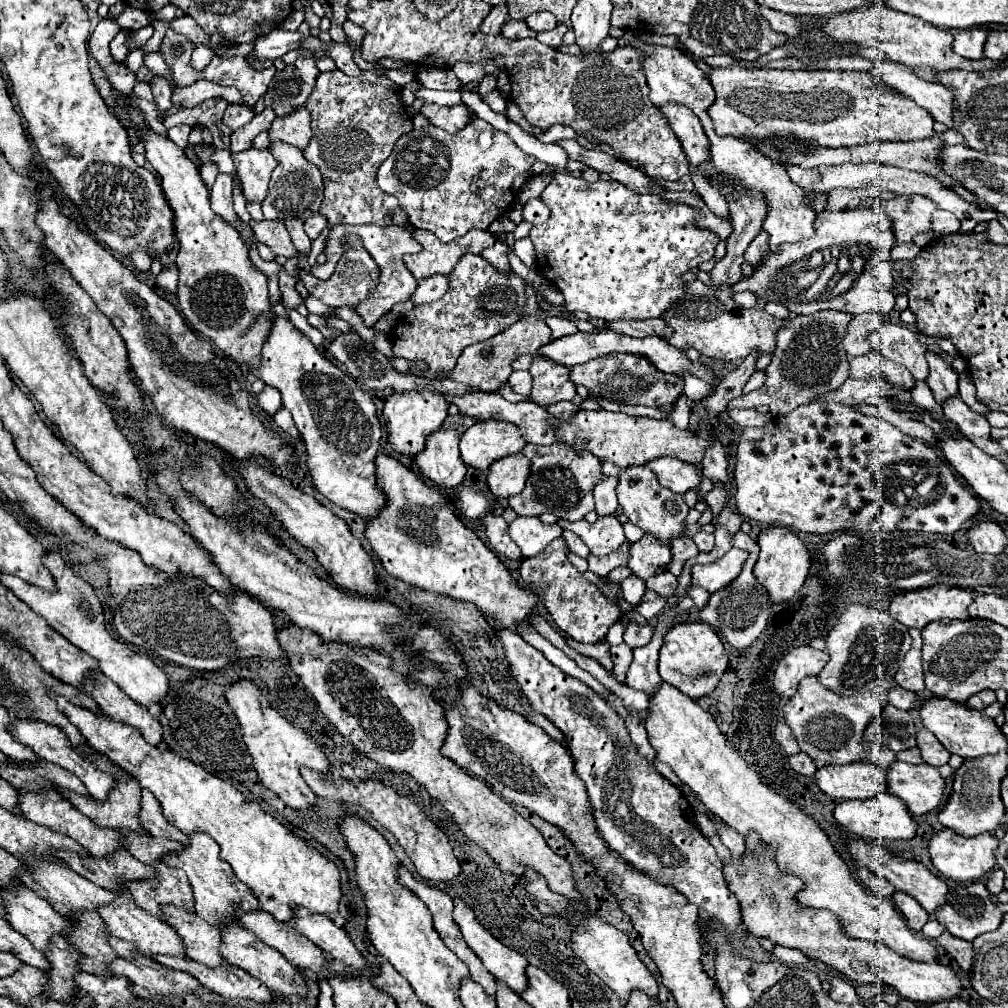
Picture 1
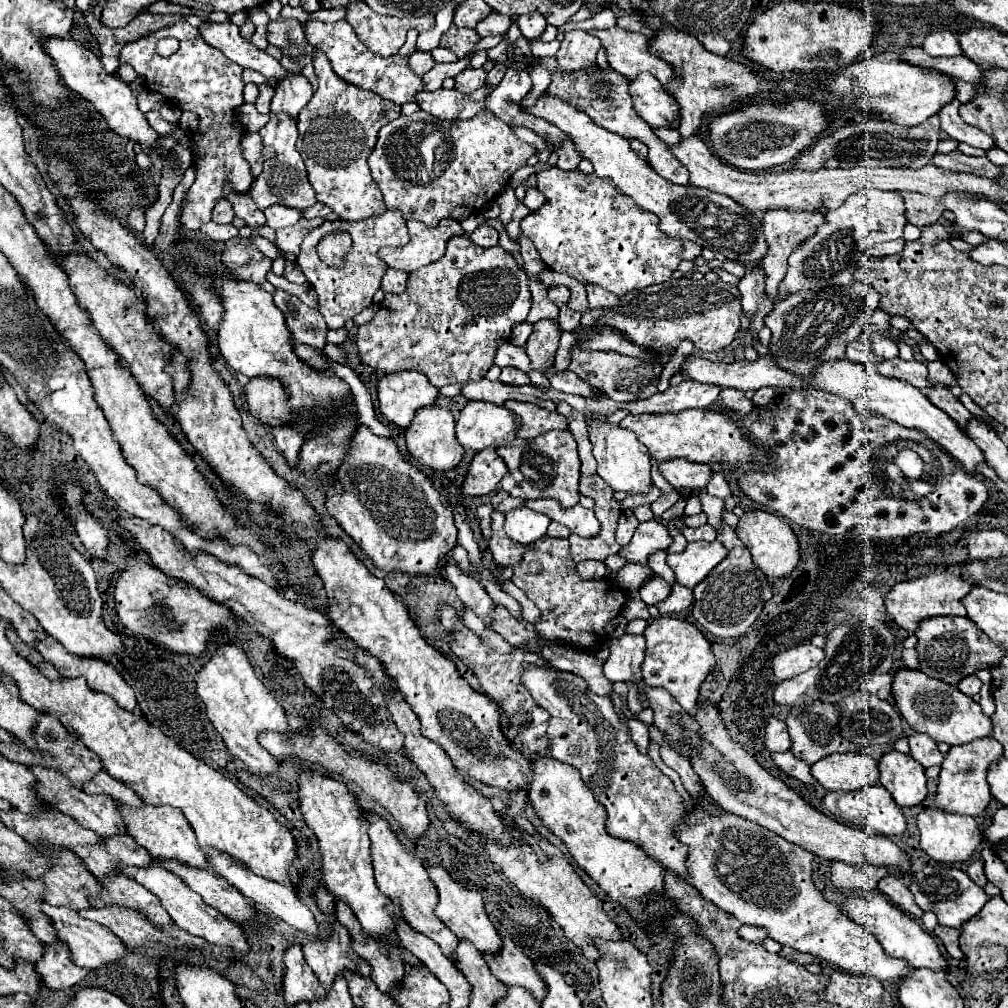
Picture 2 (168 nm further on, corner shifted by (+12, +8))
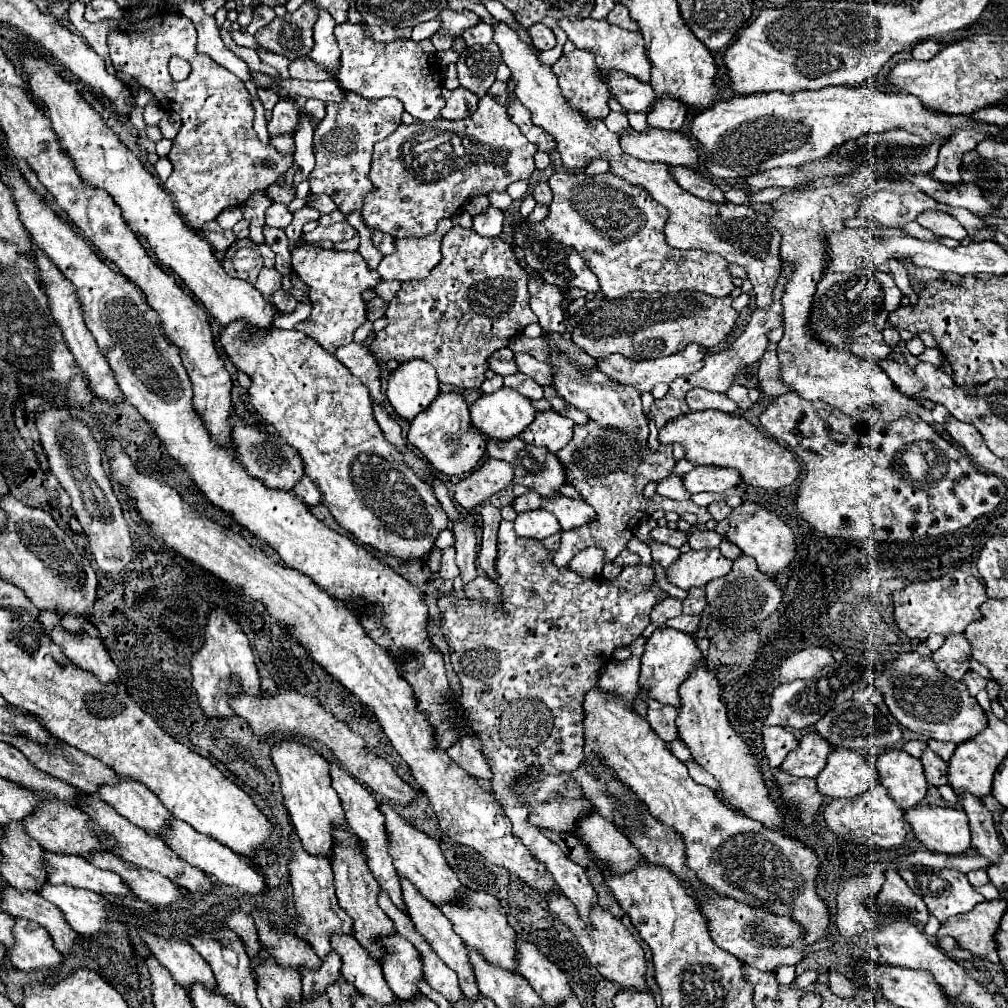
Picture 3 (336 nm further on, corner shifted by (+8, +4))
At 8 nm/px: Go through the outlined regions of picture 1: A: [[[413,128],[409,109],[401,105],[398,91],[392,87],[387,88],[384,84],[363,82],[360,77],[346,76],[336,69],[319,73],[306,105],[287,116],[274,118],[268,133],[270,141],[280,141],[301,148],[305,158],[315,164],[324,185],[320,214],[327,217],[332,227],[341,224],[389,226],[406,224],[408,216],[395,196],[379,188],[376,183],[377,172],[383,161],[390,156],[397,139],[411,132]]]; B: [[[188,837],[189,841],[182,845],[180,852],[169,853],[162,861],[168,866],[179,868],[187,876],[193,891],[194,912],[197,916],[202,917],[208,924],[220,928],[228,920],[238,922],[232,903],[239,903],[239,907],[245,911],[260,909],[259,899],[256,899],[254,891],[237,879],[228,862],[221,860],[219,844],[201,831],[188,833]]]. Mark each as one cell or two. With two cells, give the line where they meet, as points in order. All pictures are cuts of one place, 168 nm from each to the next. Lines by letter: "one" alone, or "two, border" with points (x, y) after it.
A: two, border (306, 104), (310, 115), (311, 134), (304, 150)
B: one

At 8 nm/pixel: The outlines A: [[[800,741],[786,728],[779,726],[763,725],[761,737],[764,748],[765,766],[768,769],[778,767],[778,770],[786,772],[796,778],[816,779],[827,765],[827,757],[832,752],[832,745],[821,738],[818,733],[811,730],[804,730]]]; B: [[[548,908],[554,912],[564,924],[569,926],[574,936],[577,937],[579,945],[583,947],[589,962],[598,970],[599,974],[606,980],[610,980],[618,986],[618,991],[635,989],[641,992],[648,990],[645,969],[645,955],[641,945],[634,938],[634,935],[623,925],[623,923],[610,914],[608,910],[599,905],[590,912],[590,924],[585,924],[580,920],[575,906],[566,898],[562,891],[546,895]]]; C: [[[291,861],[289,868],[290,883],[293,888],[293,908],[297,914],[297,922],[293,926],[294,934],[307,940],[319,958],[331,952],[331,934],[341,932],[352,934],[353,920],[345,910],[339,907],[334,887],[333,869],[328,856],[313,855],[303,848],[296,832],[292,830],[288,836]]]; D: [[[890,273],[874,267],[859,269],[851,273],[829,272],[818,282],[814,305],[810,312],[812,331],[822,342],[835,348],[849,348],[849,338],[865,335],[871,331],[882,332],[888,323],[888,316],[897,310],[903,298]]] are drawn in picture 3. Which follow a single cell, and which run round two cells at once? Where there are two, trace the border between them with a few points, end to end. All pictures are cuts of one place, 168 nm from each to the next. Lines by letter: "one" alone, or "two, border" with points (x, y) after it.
A: two, border (799, 741), (788, 754), (778, 767)
B: one
C: one
D: one

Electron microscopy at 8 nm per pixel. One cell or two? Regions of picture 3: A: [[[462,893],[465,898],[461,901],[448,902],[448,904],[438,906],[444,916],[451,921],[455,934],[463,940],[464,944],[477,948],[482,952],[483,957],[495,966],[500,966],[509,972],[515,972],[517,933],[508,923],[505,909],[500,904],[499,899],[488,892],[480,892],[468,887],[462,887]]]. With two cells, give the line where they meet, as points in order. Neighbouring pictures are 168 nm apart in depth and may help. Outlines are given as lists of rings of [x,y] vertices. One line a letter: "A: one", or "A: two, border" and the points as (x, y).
A: one

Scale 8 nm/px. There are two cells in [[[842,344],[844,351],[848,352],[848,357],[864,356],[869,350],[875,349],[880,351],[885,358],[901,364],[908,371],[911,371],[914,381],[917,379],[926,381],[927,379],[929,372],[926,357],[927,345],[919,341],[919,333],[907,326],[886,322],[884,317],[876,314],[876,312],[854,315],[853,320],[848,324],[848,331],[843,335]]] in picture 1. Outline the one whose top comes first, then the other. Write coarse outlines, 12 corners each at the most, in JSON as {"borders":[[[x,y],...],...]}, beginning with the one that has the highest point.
{"borders":[[[876,312],[854,315],[842,344],[848,357],[864,356],[868,335],[884,317]],[[884,321],[872,349],[927,379],[927,345],[907,326]]]}

